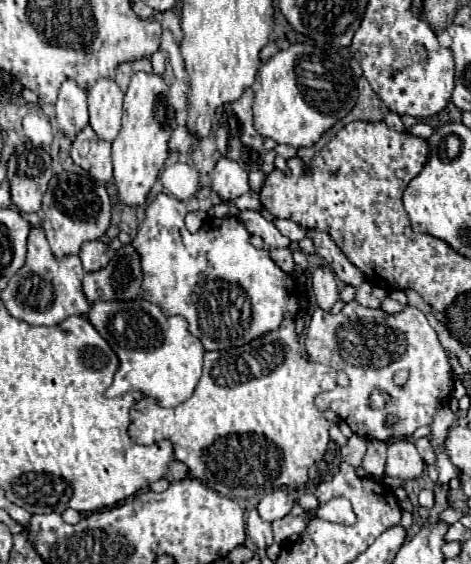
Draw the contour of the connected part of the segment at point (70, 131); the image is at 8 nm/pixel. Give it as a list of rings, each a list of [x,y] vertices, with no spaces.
[[[67,79],[59,89],[55,111],[57,111],[57,127],[59,127],[59,131],[69,139],[77,137],[77,133],[85,125],[89,125],[85,89],[81,89],[75,81]]]

